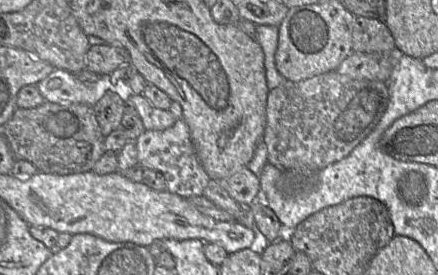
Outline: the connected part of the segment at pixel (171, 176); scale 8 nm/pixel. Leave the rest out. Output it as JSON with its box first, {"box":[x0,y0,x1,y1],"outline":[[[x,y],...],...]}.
{"box":[130,120,210,198],"outline":[[[184,120],[176,121],[173,126],[163,131],[147,130],[130,142],[135,142],[138,165],[160,172],[166,180],[167,191],[183,198],[203,196],[210,178],[197,158],[189,128]]]}

